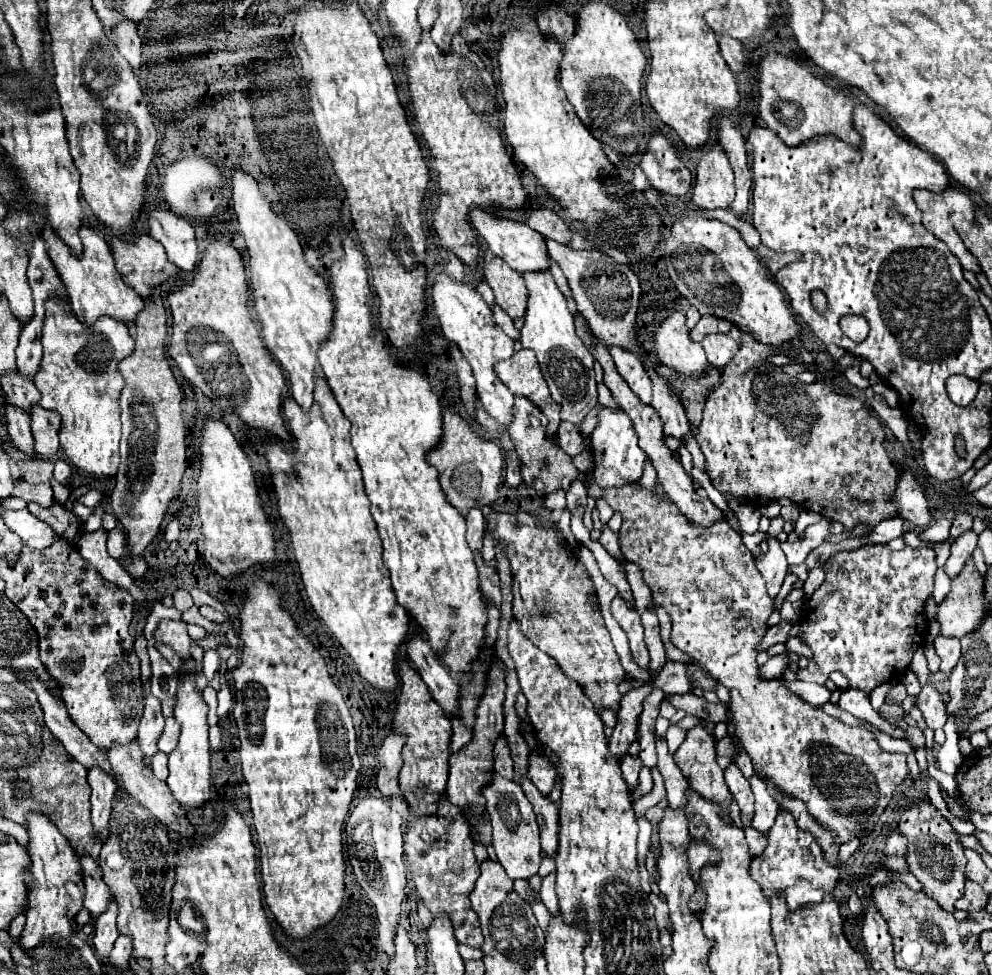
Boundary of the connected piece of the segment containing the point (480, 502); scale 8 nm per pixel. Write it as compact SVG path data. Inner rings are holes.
M444 410L444 438L438 450L432 450L426 458L430 466L438 470L438 480L448 502L466 516L470 508L488 508L498 500L498 484L504 474L504 454L492 440L478 436L466 420L456 412Z

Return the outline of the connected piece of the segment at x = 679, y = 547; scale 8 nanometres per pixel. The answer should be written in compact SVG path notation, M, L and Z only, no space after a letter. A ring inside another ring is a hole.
M516 398L516 404L514 404L514 422L510 424L510 430L508 430L508 432L510 432L510 438L512 438L514 444L516 444L516 452L518 452L520 462L522 462L522 478L524 478L526 486L530 486L530 488L534 488L534 490L538 490L538 492L550 494L550 492L556 492L556 490L568 492L568 488L570 488L570 484L572 484L574 480L588 482L588 486L586 486L586 494L588 494L588 496L592 496L592 498L604 498L604 500L612 506L612 510L616 510L616 512L622 514L622 526L620 526L618 538L620 538L620 550L622 550L622 554L624 554L624 560L626 560L626 562L634 562L634 564L640 568L642 580L644 580L644 584L646 584L646 586L650 588L650 592L652 592L652 602L654 602L656 606L662 606L662 608L668 612L670 622L672 622L672 634L670 634L672 644L674 644L678 650L690 654L690 656L692 656L696 662L700 662L702 666L706 666L708 672L710 672L710 676L712 676L716 682L724 684L724 686L730 690L730 702L728 702L728 708L730 708L730 712L732 712L734 736L738 738L738 742L742 744L742 748L744 748L744 750L748 752L748 756L752 758L752 766L754 766L754 770L756 770L756 776L758 776L758 778L764 778L764 780L770 780L778 792L782 792L782 794L786 794L786 796L792 796L792 798L798 798L798 800L804 800L806 810L812 814L812 818L814 818L820 826L824 826L826 830L834 832L834 834L840 838L840 842L850 842L852 838L864 838L864 836L870 836L872 830L874 830L874 826L876 826L876 822L878 822L878 818L882 816L882 812L886 810L890 798L894 796L894 790L904 782L904 778L906 778L906 774L908 774L906 756L904 756L904 754L890 754L890 752L884 752L884 750L878 746L878 742L876 742L876 738L874 738L872 732L862 730L862 728L846 726L846 724L840 722L838 718L828 716L826 712L808 706L804 700L800 700L798 696L794 696L792 692L788 692L788 690L782 686L780 680L760 680L760 676L758 676L758 664L756 664L756 654L758 654L758 652L756 652L754 646L756 646L756 644L762 640L762 636L766 634L766 620L768 620L768 616L774 612L774 602L772 602L772 598L770 598L768 592L766 592L764 578L762 578L762 574L760 574L758 568L756 568L756 560L754 560L754 556L750 554L750 550L742 544L740 534L736 534L736 532L730 528L730 524L726 522L726 518L716 520L716 522L714 522L712 526L708 526L708 528L700 528L698 524L690 522L690 520L678 510L678 506L676 506L670 498L660 498L658 494L652 494L652 492L648 492L646 488L640 488L640 486L638 486L638 488L634 488L634 486L622 486L622 488L606 488L606 490L600 488L600 486L594 482L592 476L580 472L580 470L572 464L572 458L570 458L558 444L554 444L554 442L548 440L548 436L546 436L546 424L548 424L548 422L546 422L544 414L542 414L538 408L534 408L534 404L532 404L530 400L526 400L526 398Z

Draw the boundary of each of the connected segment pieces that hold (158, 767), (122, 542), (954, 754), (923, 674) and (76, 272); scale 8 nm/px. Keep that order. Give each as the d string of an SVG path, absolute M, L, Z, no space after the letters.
M158 752L158 754L152 758L152 772L154 772L160 780L166 780L166 778L168 778L168 766L166 766L166 762L168 762L168 756L162 754L162 752Z
M114 528L114 530L110 532L110 542L108 542L108 554L110 554L112 558L116 558L116 560L124 558L124 554L126 554L126 538L124 538L122 530L118 530L118 528Z
M948 716L948 722L944 726L946 742L936 752L936 764L946 774L956 774L962 764L962 752L958 748L958 734L956 734L956 718Z
M918 648L918 650L914 652L914 658L912 658L912 664L910 664L910 668L912 668L912 672L918 676L920 684L924 686L924 684L928 682L928 678L930 678L930 670L928 670L928 664L926 664L926 656L924 656L922 648Z
M84 226L82 234L80 234L82 244L84 244L82 258L70 258L70 250L66 250L66 246L62 246L62 242L58 242L58 236L54 234L54 230L46 230L46 234L42 234L42 238L44 238L46 246L50 248L50 258L52 258L54 266L58 268L58 274L68 290L72 310L86 328L94 326L100 316L110 316L126 326L136 324L138 314L144 310L144 300L122 282L122 276L116 272L112 250L104 242L104 238L100 238L92 228Z

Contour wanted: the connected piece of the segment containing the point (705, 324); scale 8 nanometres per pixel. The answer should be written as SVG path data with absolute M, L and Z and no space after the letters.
M706 316L706 318L700 318L700 322L696 324L694 330L690 330L690 340L702 342L702 338L708 336L708 334L728 334L730 330L732 330L730 322Z

